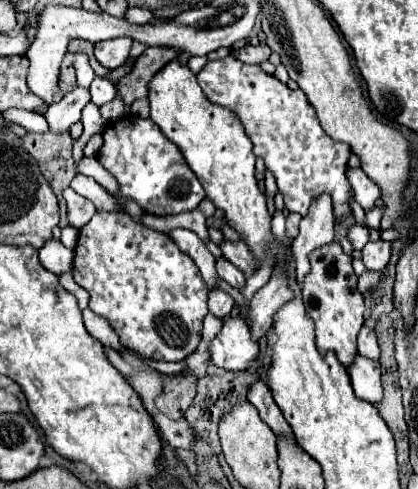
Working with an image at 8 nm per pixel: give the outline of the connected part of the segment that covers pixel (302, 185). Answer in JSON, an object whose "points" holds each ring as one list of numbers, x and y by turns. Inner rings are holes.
{"points":[[230,54,208,62,198,72,197,81,210,102,230,108,240,118,248,138,254,144,254,154,264,158,266,168,274,174,278,192,284,196,288,212,298,212,304,216,310,202,326,192,332,198,336,222,352,214,352,188,346,178,350,146,332,140,322,130,316,110,300,88,290,90,284,82,266,74,260,66,244,64]]}

